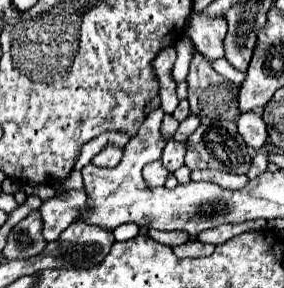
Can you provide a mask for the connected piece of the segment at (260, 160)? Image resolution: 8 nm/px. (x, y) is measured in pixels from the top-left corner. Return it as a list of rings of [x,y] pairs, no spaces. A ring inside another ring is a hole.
[[[257,154],[251,162],[251,168],[247,170],[247,178],[255,178],[257,174],[265,172],[267,170],[267,156],[265,154]]]

